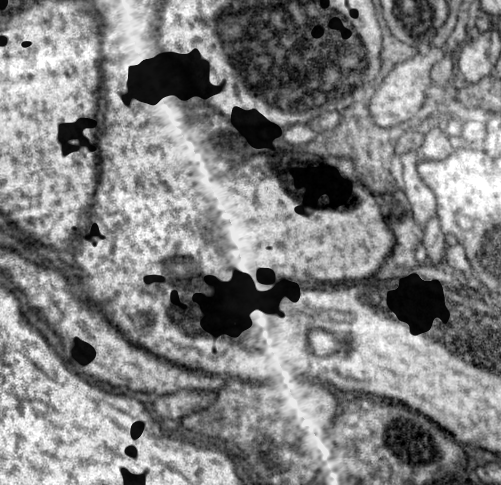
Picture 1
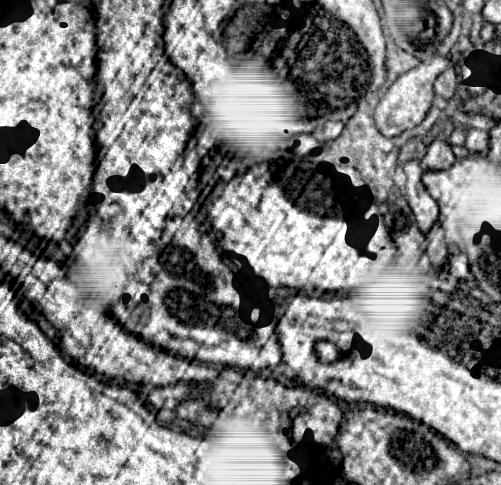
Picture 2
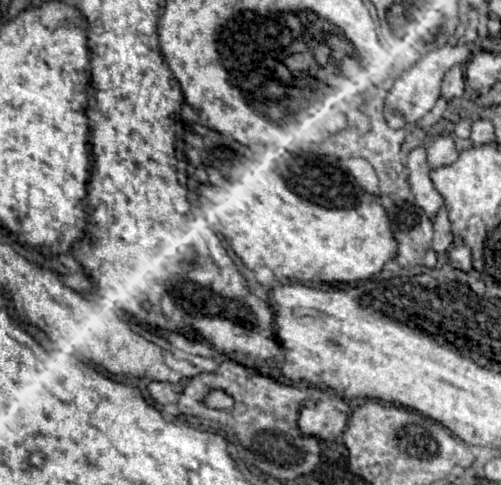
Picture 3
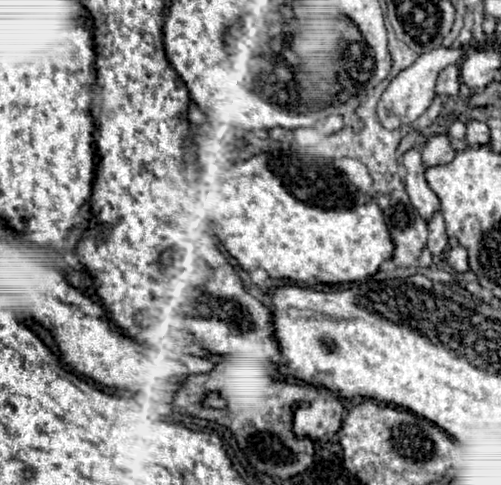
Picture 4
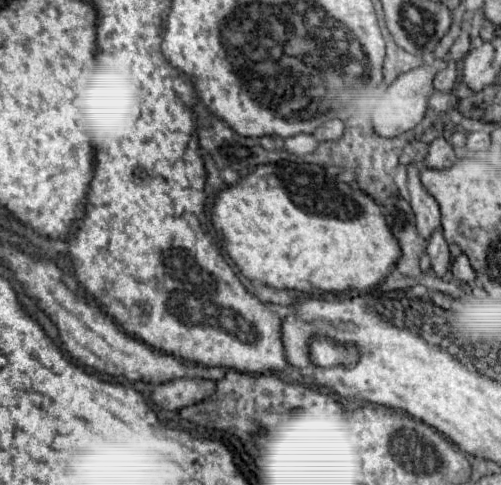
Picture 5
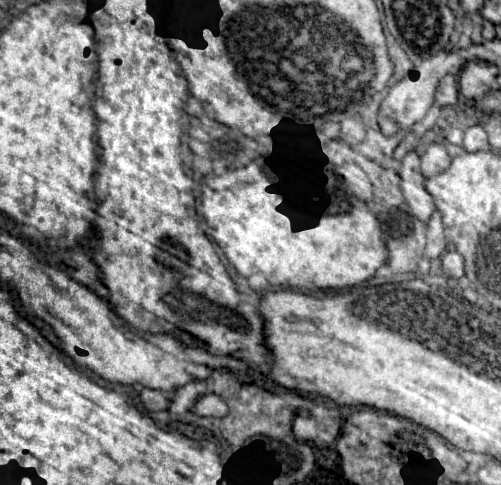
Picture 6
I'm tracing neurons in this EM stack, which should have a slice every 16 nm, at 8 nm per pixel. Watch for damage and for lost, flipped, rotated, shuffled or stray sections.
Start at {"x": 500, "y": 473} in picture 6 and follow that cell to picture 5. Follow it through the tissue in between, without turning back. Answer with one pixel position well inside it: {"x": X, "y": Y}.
{"x": 499, "y": 484}

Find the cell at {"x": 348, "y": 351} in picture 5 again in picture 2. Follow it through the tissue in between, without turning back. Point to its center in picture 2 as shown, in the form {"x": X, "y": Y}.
{"x": 328, "y": 353}

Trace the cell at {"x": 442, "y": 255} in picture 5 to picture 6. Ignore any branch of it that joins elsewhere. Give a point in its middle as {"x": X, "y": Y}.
{"x": 435, "y": 246}

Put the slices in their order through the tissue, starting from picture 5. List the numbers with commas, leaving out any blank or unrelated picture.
5, 1, 2, 4, 3, 6

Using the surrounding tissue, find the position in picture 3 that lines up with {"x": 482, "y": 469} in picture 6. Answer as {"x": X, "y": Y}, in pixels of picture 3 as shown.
{"x": 489, "y": 462}

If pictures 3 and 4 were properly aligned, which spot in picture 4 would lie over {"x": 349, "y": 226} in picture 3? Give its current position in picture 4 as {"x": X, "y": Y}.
{"x": 343, "y": 226}

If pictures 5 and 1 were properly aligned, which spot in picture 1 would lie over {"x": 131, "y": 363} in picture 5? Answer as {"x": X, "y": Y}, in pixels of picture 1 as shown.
{"x": 135, "y": 373}

